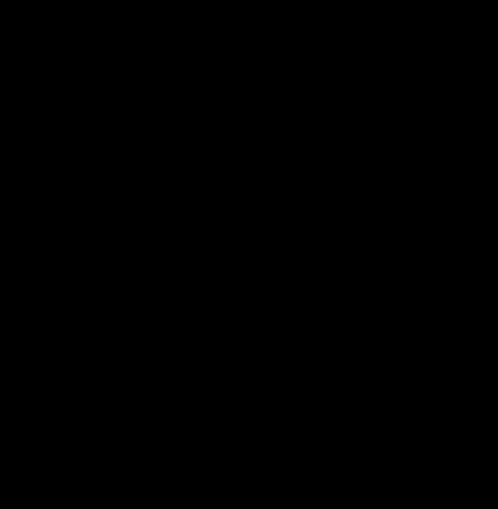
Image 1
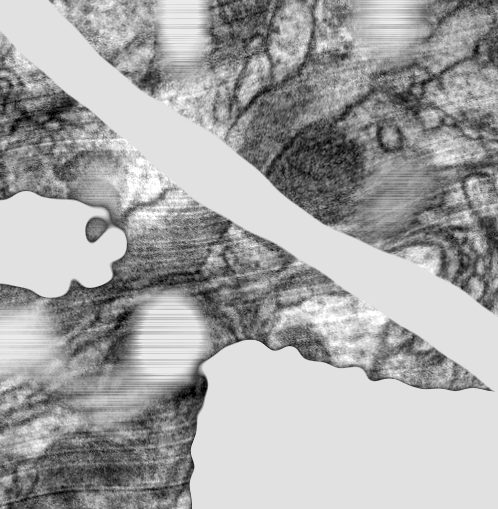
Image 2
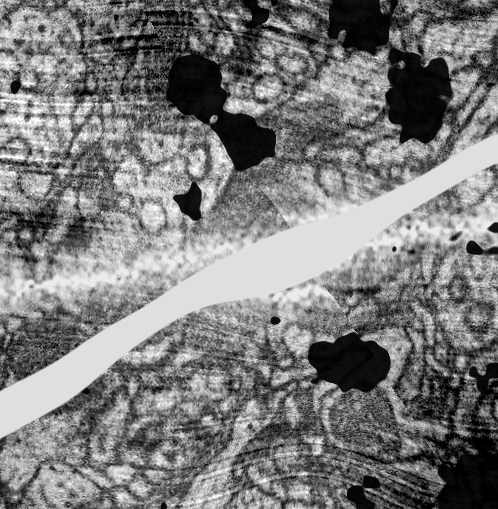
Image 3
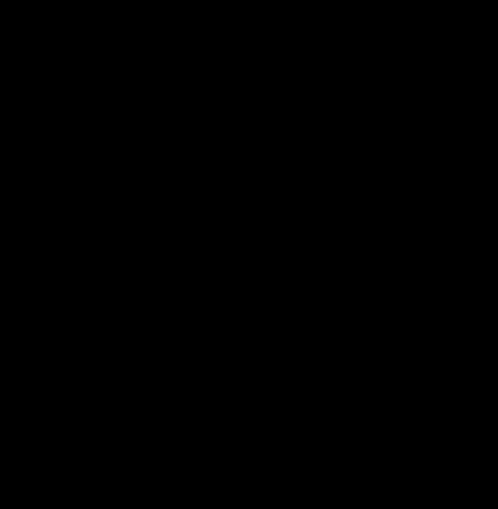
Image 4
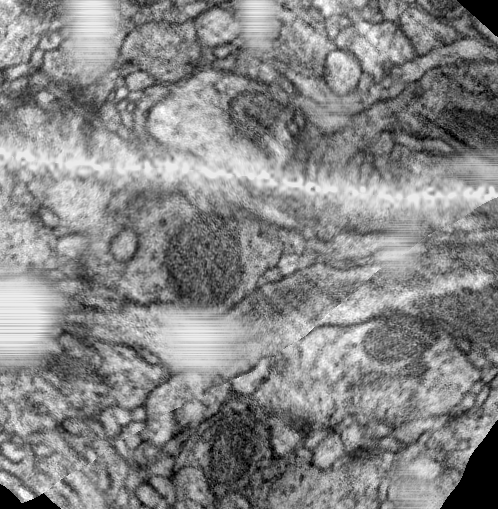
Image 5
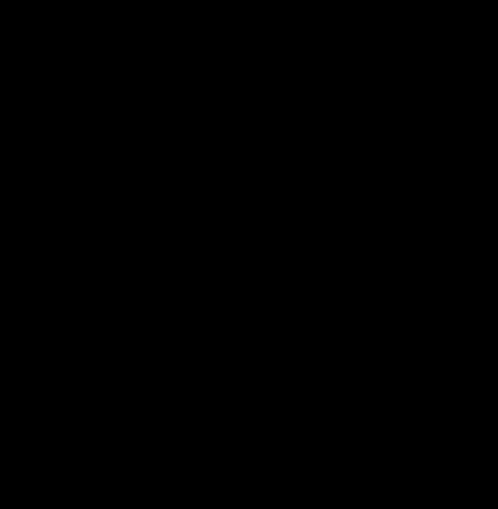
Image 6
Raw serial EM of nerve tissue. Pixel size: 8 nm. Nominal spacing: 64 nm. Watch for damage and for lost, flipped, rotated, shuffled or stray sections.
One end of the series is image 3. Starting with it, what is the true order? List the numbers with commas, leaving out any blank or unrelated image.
3, 2, 5

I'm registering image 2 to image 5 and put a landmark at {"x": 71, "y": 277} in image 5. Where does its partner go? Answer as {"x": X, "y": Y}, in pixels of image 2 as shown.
{"x": 405, "y": 93}

